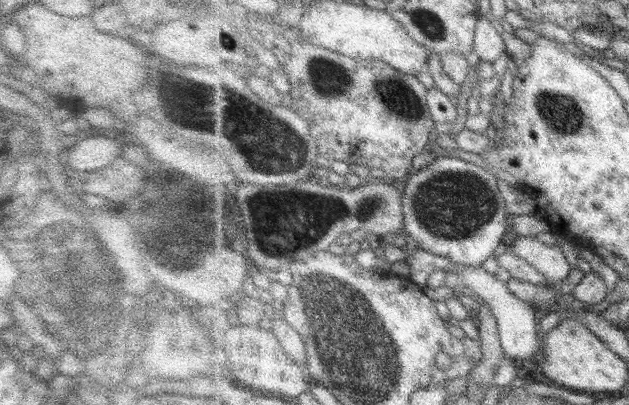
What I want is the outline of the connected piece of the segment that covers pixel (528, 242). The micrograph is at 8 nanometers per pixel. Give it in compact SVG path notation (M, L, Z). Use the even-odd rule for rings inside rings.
M513 236L508 244L512 253L533 265L545 275L548 284L561 283L571 273L571 265L567 263L567 257L559 245L550 247L537 241L534 236Z

